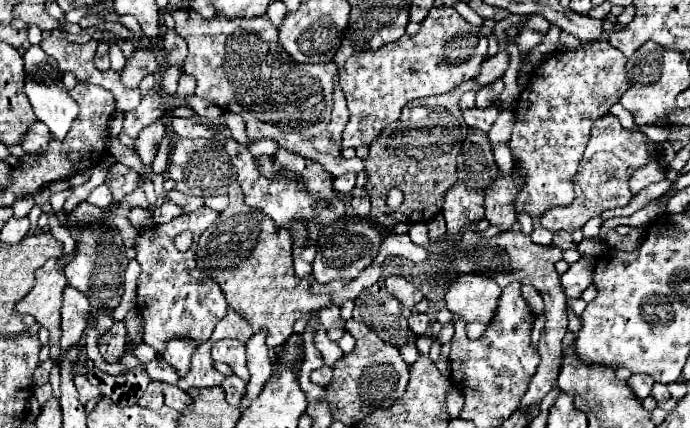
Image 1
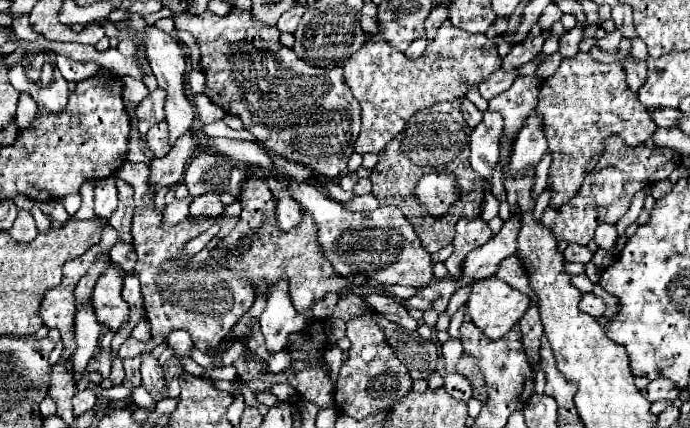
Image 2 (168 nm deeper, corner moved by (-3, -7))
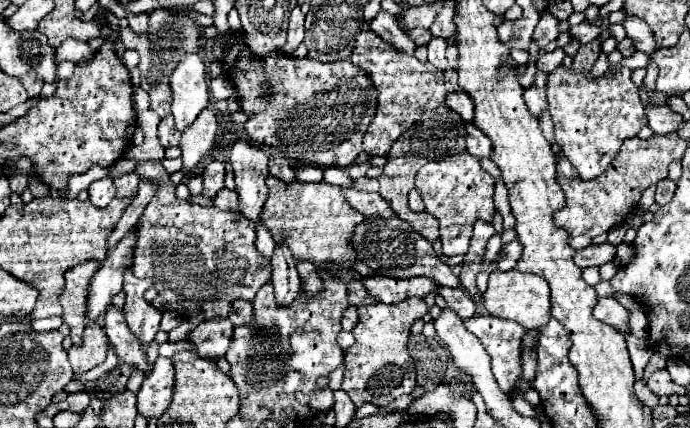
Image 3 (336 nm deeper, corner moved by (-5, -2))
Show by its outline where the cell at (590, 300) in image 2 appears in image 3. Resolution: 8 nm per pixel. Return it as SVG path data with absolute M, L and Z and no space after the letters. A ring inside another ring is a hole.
M599 298L597 308L593 310L593 316L609 326L613 326L621 334L629 334L629 318L631 312L621 306L615 298Z

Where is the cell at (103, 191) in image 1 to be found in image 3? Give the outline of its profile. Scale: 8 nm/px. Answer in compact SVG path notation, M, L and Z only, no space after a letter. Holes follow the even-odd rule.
M101 178L91 182L87 192L89 192L89 200L95 206L107 206L115 198L115 184L111 178Z

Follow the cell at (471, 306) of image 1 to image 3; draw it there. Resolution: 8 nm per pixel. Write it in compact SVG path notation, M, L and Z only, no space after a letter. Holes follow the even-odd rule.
M517 270L509 272L493 272L489 276L489 288L483 294L485 308L491 316L499 316L505 320L513 320L521 324L525 330L541 328L549 322L549 284L545 278L535 274L521 274Z

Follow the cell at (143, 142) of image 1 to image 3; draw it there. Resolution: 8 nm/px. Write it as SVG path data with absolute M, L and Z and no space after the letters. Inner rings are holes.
M167 116L161 120L159 124L159 140L165 148L171 148L171 146L177 146L179 144L179 138L181 134L173 128L173 116Z

